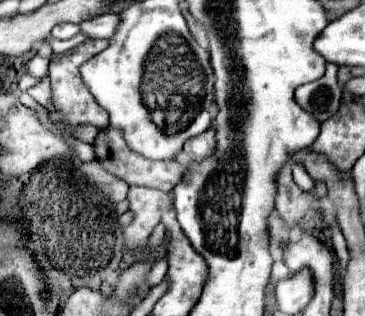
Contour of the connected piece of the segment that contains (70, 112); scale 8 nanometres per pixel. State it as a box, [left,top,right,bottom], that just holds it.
[50,39,110,127]

